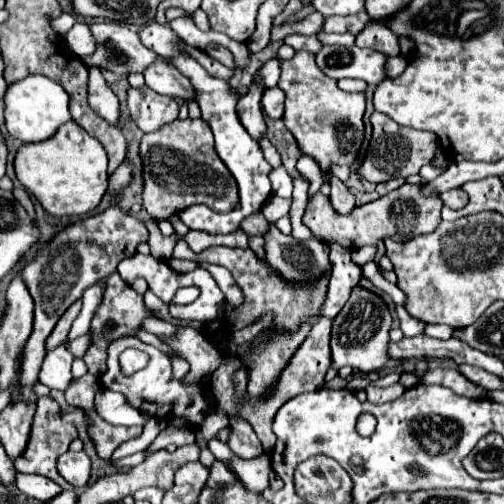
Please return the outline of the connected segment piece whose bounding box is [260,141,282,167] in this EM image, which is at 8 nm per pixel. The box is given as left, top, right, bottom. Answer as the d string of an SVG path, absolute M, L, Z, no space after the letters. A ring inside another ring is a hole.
M268 141L268 143L260 143L260 147L262 147L262 151L264 151L264 157L266 157L266 161L272 165L272 167L280 167L282 165L282 159L280 159L280 153L272 147L272 143Z

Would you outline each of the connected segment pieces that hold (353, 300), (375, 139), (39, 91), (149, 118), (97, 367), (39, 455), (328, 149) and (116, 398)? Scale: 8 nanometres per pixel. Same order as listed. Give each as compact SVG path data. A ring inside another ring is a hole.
M356 285L350 293L350 299L342 307L342 311L334 317L332 323L332 367L340 369L344 365L350 365L354 369L360 369L362 373L378 371L390 361L388 355L388 331L392 327L392 315L388 305L372 291Z
M374 113L370 117L374 133L372 133L372 143L368 149L368 157L364 159L362 167L360 167L360 175L370 181L370 183L380 183L380 181L388 181L388 179L396 179L396 177L408 177L418 173L424 165L428 165L436 151L438 151L438 137L432 135L430 131L418 131L418 129L410 129L410 127L402 127L398 123L394 123L392 119L388 119L388 115L384 113Z
M28 75L26 79L8 85L8 91L4 95L6 101L6 129L10 135L18 137L22 143L38 143L50 139L60 125L68 123L72 119L68 109L68 93L64 87L44 75Z
M142 87L142 89L128 89L128 109L130 117L144 133L158 131L162 125L172 123L178 119L178 103L168 99L166 95L156 95L156 91Z
M118 273L110 275L106 279L106 291L104 291L104 299L92 319L92 335L94 335L94 341L92 345L88 347L86 351L86 367L88 367L88 373L100 377L100 371L104 371L104 363L106 363L106 347L112 339L118 339L118 337L124 337L124 335L130 335L134 331L140 329L142 325L142 319L152 315L146 307L144 307L144 299L142 295L138 295L130 285L124 285L124 281L120 279Z
M40 397L36 403L36 413L34 413L34 423L32 423L32 435L28 441L28 447L24 451L24 455L20 455L20 459L14 461L14 467L18 473L34 473L34 475L44 475L56 483L60 483L63 491L73 489L66 482L64 477L58 475L56 469L56 459L68 451L70 441L74 441L78 437L76 427L72 423L64 423L60 417L60 407L52 397Z
M296 51L290 61L280 59L280 69L282 73L278 87L286 93L286 111L282 121L286 129L294 135L298 149L304 155L314 157L324 175L330 175L330 167L334 163L354 165L364 141L364 93L346 93L338 89L336 79L322 73L322 69L314 61L314 55L308 51ZM340 127L342 135L340 131L336 131Z
M101 387L95 394L96 413L112 425L140 425L144 427L148 419L144 419L134 407L124 403L124 395L118 395L105 387Z

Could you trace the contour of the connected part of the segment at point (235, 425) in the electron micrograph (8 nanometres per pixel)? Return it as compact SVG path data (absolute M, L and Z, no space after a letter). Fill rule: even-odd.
M230 419L232 435L228 439L228 447L242 459L254 459L264 453L256 433L252 431L250 423L244 423L244 419Z

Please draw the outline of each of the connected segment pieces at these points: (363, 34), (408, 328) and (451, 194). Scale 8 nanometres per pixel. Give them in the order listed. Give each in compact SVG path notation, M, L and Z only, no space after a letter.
M368 21L366 27L356 35L356 45L384 51L384 55L388 57L394 57L400 53L398 35L392 33L392 29L386 27L382 21Z
M396 307L396 311L398 311L398 317L400 317L400 321L402 321L402 331L404 331L406 337L424 335L424 327L426 327L426 323L422 323L422 321L414 319L412 315L408 315L408 311L406 311L404 307Z
M450 189L440 195L442 203L448 205L450 209L462 209L468 205L468 193L464 189Z

